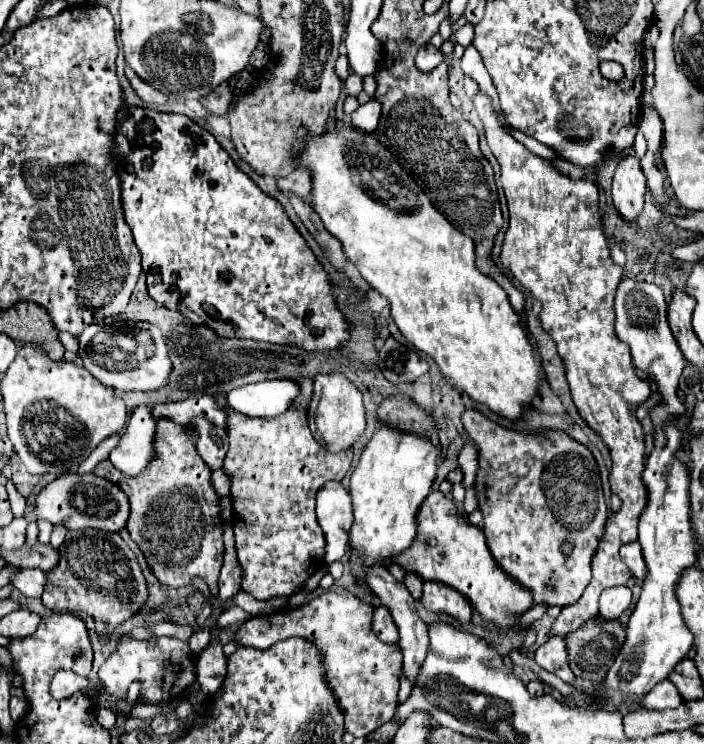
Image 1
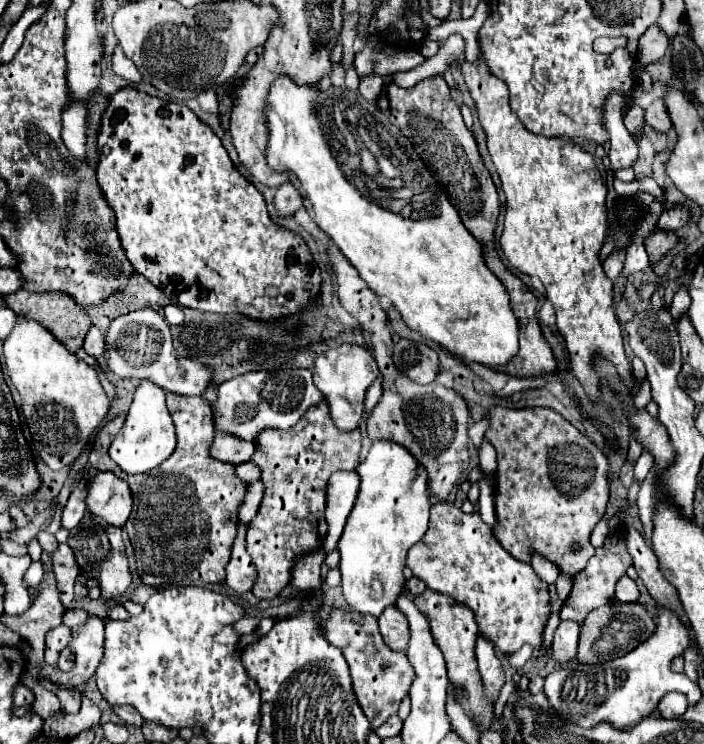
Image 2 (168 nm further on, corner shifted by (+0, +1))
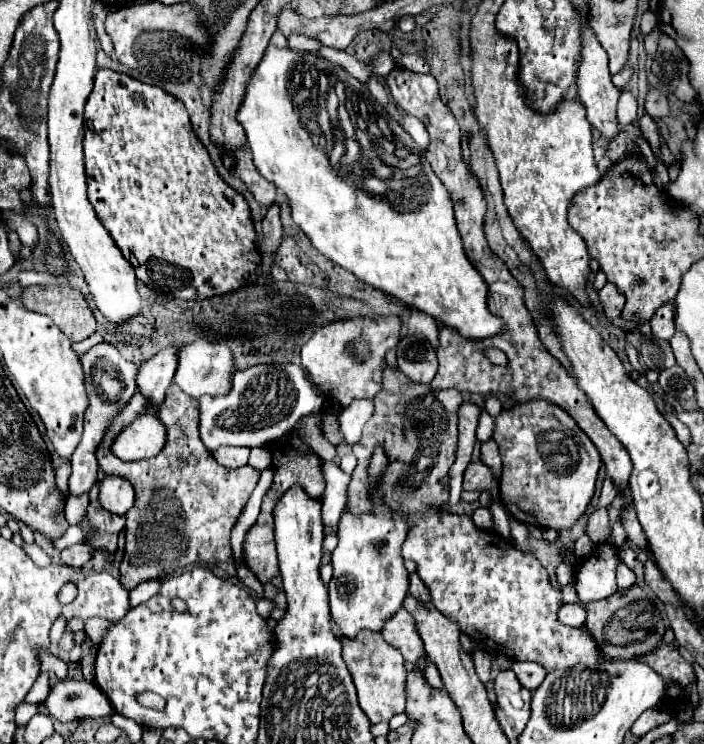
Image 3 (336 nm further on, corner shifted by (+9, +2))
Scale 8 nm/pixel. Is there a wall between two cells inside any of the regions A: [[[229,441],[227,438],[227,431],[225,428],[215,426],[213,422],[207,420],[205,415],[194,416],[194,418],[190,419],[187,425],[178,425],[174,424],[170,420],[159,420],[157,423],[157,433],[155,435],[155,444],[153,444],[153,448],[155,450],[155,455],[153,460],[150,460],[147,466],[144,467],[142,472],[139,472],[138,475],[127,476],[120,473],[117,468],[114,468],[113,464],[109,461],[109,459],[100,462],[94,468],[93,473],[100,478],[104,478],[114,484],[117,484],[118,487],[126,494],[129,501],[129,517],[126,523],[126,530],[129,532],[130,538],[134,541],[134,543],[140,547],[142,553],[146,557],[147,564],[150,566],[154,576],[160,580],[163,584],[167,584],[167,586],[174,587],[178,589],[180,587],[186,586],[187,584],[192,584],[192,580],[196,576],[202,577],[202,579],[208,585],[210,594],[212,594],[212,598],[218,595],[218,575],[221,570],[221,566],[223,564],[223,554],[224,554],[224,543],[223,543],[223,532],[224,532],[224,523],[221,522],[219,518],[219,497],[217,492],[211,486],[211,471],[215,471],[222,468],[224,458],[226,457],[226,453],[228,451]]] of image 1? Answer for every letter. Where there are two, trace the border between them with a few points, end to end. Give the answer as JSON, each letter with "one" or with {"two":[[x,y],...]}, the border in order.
{"A":{"two":[[187,425],[187,431],[194,439],[194,448],[197,455],[211,470]]}}

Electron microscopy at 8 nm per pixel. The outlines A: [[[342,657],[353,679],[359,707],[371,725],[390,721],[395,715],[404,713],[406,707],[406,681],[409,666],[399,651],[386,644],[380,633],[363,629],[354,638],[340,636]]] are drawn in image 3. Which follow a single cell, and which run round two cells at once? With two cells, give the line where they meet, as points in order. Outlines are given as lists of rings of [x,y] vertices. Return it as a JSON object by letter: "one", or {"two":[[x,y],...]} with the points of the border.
{"A":"one"}

